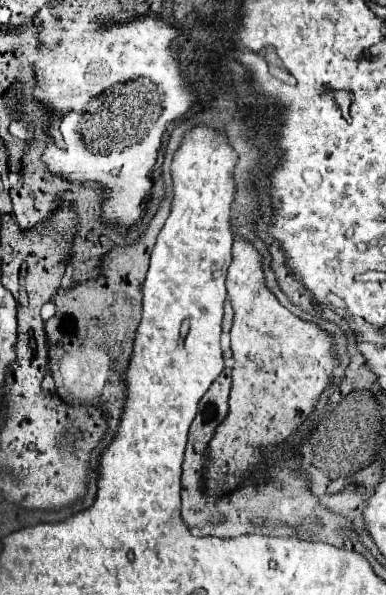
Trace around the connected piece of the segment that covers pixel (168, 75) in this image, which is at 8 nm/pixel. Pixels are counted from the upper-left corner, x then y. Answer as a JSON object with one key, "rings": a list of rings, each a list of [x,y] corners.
{"rings":[[[56,16],[42,18],[42,46],[36,60],[36,86],[40,98],[48,102],[62,118],[64,148],[48,146],[44,160],[52,172],[58,172],[74,182],[92,182],[104,188],[106,200],[102,206],[102,218],[108,224],[120,224],[122,228],[134,226],[142,214],[142,202],[152,194],[150,172],[156,162],[156,154],[166,130],[166,124],[182,116],[198,100],[170,50],[170,42],[178,36],[178,30],[162,22],[158,16],[144,16],[130,24],[110,26],[108,30],[94,30],[92,26],[80,26],[74,22],[62,22]]]}

